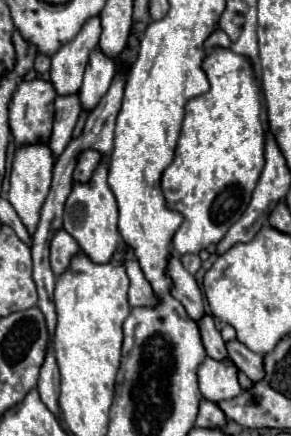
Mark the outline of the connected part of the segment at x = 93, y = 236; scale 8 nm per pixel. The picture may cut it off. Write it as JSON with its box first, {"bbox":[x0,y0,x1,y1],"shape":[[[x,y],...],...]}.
{"bbox":[64,159,120,263],"shape":[[[106,159],[100,161],[94,175],[86,183],[74,183],[72,193],[64,207],[64,229],[78,241],[80,249],[94,261],[106,263],[110,261],[112,253],[120,243],[118,233],[118,207],[114,193],[108,187],[108,163]]]}

